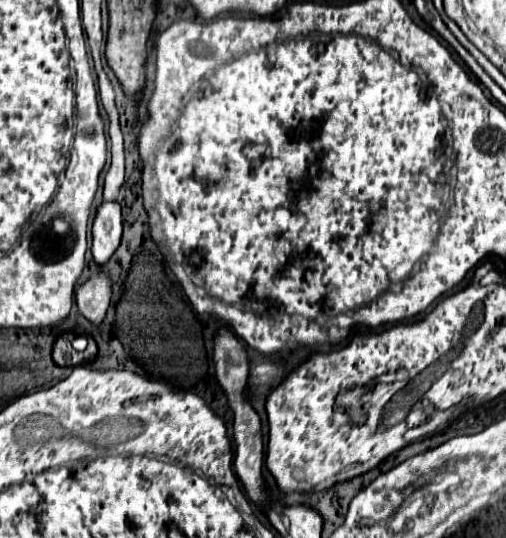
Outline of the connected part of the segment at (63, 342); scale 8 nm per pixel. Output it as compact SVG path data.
M61 334L61 336L57 336L57 340L53 344L53 360L59 366L77 366L77 364L85 362L85 354L73 350L69 338L71 338L69 334Z

